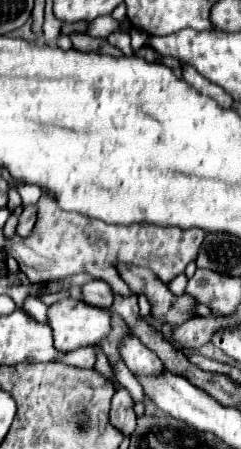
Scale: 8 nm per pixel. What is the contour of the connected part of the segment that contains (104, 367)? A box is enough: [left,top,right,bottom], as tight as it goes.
[95,348,113,382]

